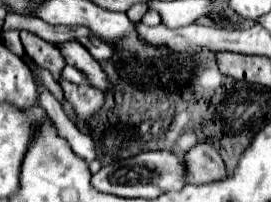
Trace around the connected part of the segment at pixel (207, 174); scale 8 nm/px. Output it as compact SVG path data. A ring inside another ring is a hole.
M197 144L183 156L185 182L187 184L207 184L217 182L227 176L225 164L213 144Z

